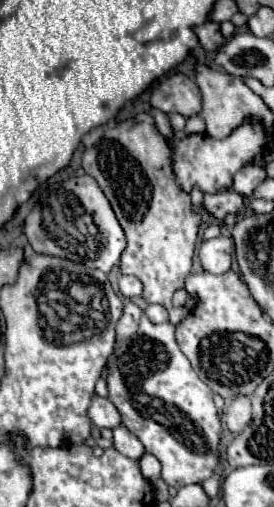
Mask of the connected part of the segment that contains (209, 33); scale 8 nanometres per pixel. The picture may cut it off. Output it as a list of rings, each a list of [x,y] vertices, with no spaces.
[[[206,21],[198,27],[194,27],[194,33],[206,51],[218,51],[224,45],[224,37],[220,35],[220,27],[214,21]]]

